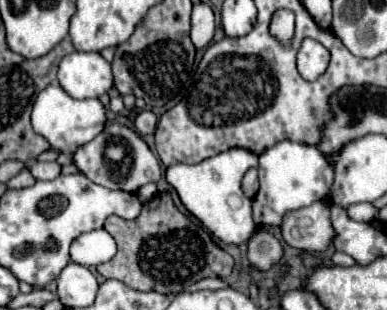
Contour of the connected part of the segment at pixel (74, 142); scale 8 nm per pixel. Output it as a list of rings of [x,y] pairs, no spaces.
[[[53,82],[35,98],[31,124],[37,134],[51,142],[53,150],[59,150],[63,154],[75,154],[79,146],[91,142],[103,130],[105,108],[99,100],[75,100],[57,82]]]

